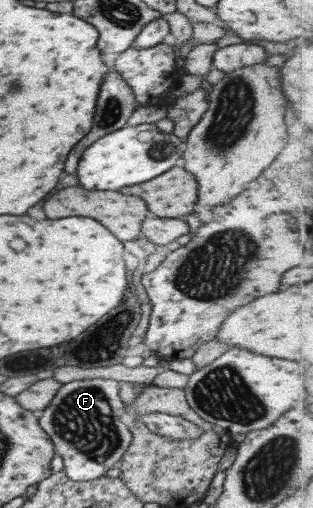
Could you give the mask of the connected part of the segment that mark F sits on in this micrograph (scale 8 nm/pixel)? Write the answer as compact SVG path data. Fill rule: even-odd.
M83 379L63 384L42 409L39 427L62 459L62 472L74 482L89 481L117 466L131 443L128 428L119 420L124 412L118 395L119 383L113 379Z

